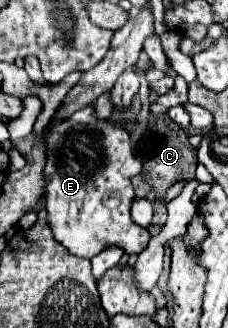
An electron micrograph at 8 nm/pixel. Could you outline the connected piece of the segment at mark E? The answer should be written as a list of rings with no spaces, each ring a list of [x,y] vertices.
[[[82,109],[74,113],[68,121],[54,125],[52,131],[46,133],[48,139],[48,161],[44,169],[46,177],[46,209],[48,209],[48,225],[60,245],[68,249],[68,253],[84,259],[92,259],[100,251],[110,245],[120,247],[128,255],[138,255],[146,249],[150,241],[150,231],[146,227],[136,225],[130,219],[130,207],[134,201],[134,189],[130,179],[140,173],[140,161],[132,157],[132,149],[128,145],[128,133],[124,129],[114,127],[110,123],[98,123],[92,109]]]

